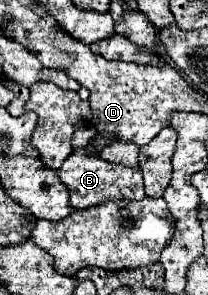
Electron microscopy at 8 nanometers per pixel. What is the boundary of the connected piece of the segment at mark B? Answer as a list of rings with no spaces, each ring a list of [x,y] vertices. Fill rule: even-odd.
[[[74,149],[70,157],[64,159],[62,167],[58,169],[60,181],[70,191],[70,205],[74,209],[84,209],[90,205],[100,205],[104,201],[118,201],[118,199],[142,199],[144,197],[144,175],[142,169],[128,169],[126,165],[116,165],[110,161],[100,159],[98,155],[88,153],[86,149]]]

